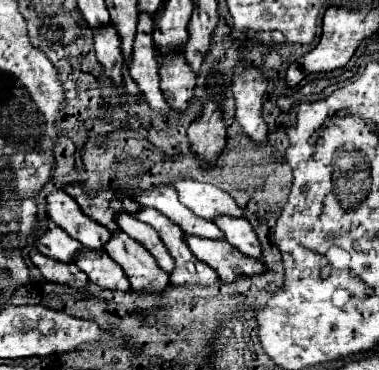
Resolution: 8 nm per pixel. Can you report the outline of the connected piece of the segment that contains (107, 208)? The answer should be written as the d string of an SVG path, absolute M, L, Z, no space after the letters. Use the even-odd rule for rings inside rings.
M66 188L66 194L70 194L78 206L82 208L82 212L86 216L90 216L92 220L100 222L102 226L106 226L110 232L118 232L118 222L116 216L120 212L126 214L136 214L142 206L136 200L130 198L118 198L118 200L110 200L110 196L86 196L86 192L82 192L82 188Z

